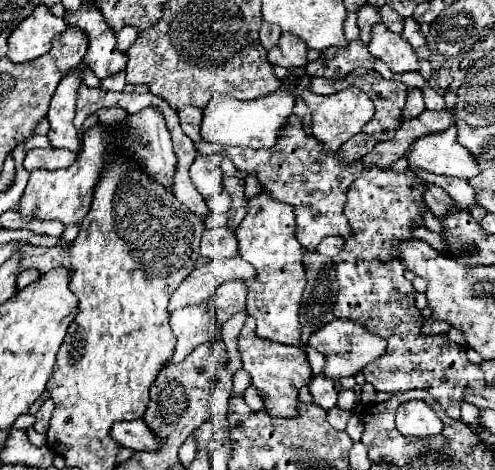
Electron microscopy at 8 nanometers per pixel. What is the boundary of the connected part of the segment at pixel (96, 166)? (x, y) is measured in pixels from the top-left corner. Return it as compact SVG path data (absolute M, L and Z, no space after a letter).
M93 126L85 136L83 136L83 148L81 154L77 156L75 164L65 168L65 170L43 170L37 168L29 174L29 182L23 190L23 196L19 200L19 216L25 222L33 220L59 220L63 226L67 224L79 224L83 216L87 214L91 206L91 196L93 196L93 186L99 180L101 168L107 158L107 150L111 148L111 136L105 136L101 126Z

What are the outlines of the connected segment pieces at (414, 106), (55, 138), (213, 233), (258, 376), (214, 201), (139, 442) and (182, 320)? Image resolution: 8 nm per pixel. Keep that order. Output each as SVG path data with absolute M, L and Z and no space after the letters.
M409 90L407 102L403 106L403 120L415 118L425 110L425 102L423 102L423 94L419 90Z
M71 70L57 86L51 106L47 112L47 120L51 122L51 132L47 138L55 148L67 148L71 152L77 152L79 138L77 130L73 126L75 118L75 102L77 102L77 90L83 84L83 72L81 70Z
M213 228L205 230L201 244L199 244L201 256L213 260L213 258L231 258L237 254L237 238L229 228Z
M251 316L243 324L243 330L237 338L237 346L239 346L243 370L247 370L251 374L251 384L261 394L267 414L281 416L281 418L295 416L297 414L297 392L311 378L311 368L307 364L307 356L305 356L303 348L257 338L255 320Z
M223 190L223 192L215 194L215 196L211 196L211 198L207 200L207 204L209 204L209 210L211 210L213 214L223 214L223 212L227 212L229 206L231 206L231 196Z
M141 418L131 420L131 422L115 422L111 428L111 436L115 438L115 442L131 450L149 450L151 452L159 448L157 436L147 428L147 424Z
M205 304L175 310L171 314L171 330L177 338L177 346L169 362L171 364L181 362L189 352L193 352L199 344L203 344L209 338L209 324L211 316Z

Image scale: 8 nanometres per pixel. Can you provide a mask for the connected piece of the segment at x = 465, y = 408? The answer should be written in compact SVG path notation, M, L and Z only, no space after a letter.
M461 402L461 420L469 426L469 428L479 428L479 408L475 408L473 404L467 404L467 402Z

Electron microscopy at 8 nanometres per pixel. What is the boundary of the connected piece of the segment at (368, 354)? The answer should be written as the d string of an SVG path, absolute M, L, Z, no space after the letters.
M335 318L333 322L325 324L317 332L313 332L313 336L309 338L309 346L313 346L315 350L319 350L321 354L327 356L325 358L325 368L323 368L323 374L327 378L343 378L343 376L353 376L353 374L361 372L363 366L373 362L377 356L385 354L387 344L381 336L371 334L367 328L363 328L357 322Z

